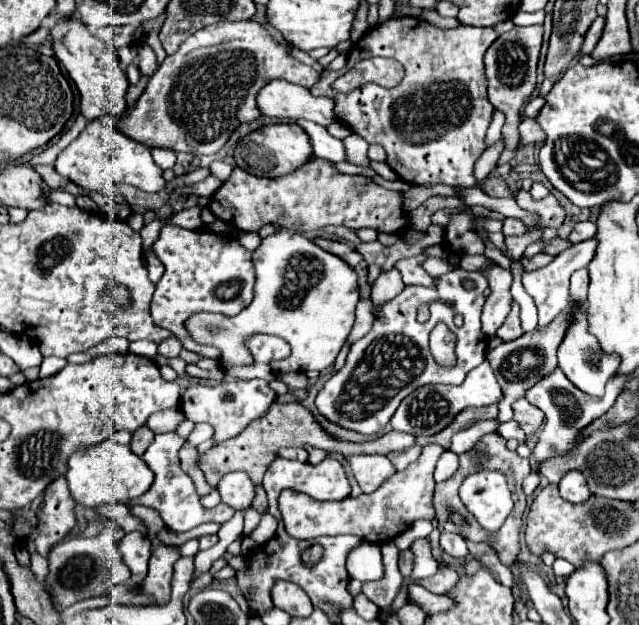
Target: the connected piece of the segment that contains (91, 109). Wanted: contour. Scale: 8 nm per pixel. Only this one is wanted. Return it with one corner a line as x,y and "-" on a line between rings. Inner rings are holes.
73,17
67,23
53,25
51,35
55,39
53,41
55,59
69,73
69,77
73,79
73,83
79,89
79,95
81,95
79,107
81,107
83,117
87,121
93,121
103,115
125,115
125,111
127,111
125,97
127,97
129,81
127,81
123,69
119,67
119,57
111,45
111,41
91,35
89,29
83,23
79,23
77,17

